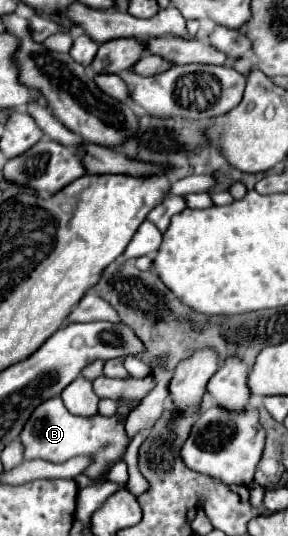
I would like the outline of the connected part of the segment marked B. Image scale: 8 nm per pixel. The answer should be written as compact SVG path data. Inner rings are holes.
M51 398L45 400L43 404L39 404L33 412L33 416L29 418L29 424L25 424L23 432L21 432L21 442L25 446L25 458L33 460L33 458L43 458L49 462L65 462L73 456L79 454L87 454L93 458L93 464L87 468L87 476L89 478L99 478L107 464L121 458L127 450L127 434L125 434L125 424L119 420L119 416L111 416L105 418L101 414L91 416L91 418L81 418L81 416L73 416L65 406L63 400Z

